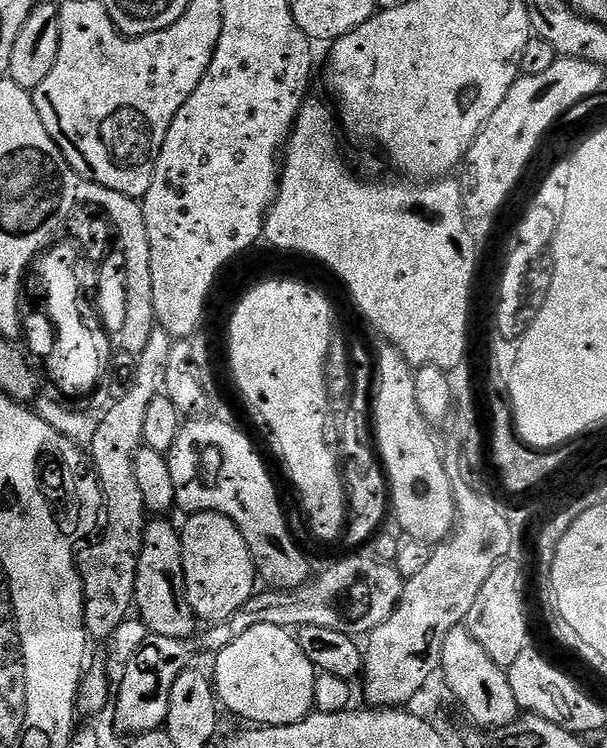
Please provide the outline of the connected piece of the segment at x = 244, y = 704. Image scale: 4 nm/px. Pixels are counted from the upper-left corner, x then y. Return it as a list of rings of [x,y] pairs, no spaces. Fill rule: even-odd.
[[[260,625],[253,626],[246,634],[239,635],[225,649],[215,653],[216,665],[210,671],[210,679],[216,689],[217,701],[228,712],[233,712],[240,720],[249,720],[252,726],[277,728],[302,722],[314,711],[314,682],[318,669],[303,653],[297,637],[282,626]]]

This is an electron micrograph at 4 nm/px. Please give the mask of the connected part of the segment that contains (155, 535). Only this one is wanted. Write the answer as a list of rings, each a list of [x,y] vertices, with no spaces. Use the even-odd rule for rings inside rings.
[[[168,518],[149,519],[144,528],[144,545],[138,562],[134,604],[138,609],[139,619],[144,621],[149,633],[154,636],[186,637],[198,628],[198,618],[193,614],[186,594],[180,534],[181,529],[177,525],[175,528]]]

